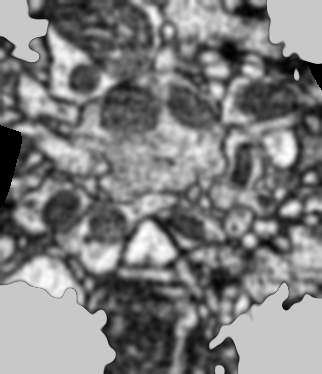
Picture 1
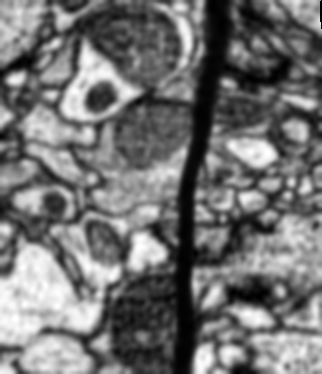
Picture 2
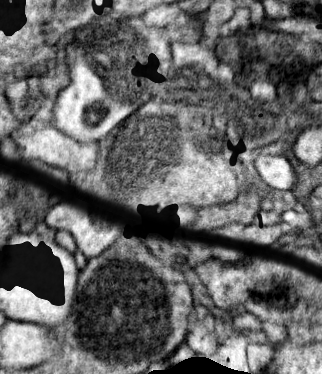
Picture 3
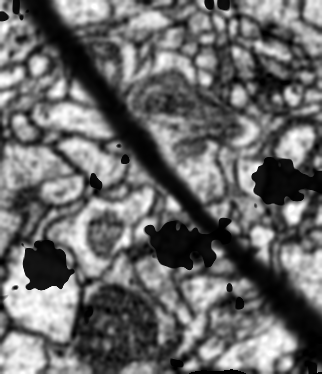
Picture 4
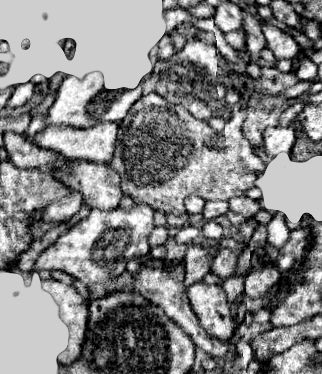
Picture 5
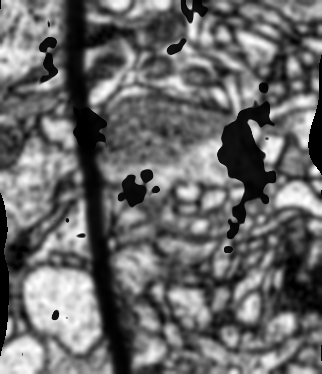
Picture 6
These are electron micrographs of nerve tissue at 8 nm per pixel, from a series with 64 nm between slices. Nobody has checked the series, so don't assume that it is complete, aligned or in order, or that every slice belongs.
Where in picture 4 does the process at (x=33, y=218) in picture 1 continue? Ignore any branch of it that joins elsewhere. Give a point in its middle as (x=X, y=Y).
(x=64, y=191)

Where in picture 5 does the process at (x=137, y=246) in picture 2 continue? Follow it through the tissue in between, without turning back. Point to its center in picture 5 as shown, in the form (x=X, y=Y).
(x=158, y=237)

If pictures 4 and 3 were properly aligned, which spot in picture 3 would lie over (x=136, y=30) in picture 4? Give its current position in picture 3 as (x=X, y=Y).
(x=153, y=23)

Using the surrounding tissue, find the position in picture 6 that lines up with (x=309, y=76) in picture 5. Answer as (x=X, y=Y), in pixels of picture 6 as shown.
(x=297, y=77)

